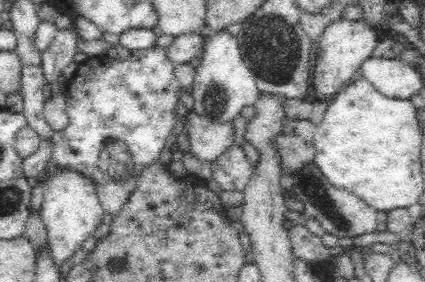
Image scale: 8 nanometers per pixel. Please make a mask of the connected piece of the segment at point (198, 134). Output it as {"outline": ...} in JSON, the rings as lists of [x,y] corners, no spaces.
{"outline":[[[187,111],[184,136],[190,140],[190,153],[200,161],[214,161],[235,139],[233,123],[213,125],[197,113]]]}

